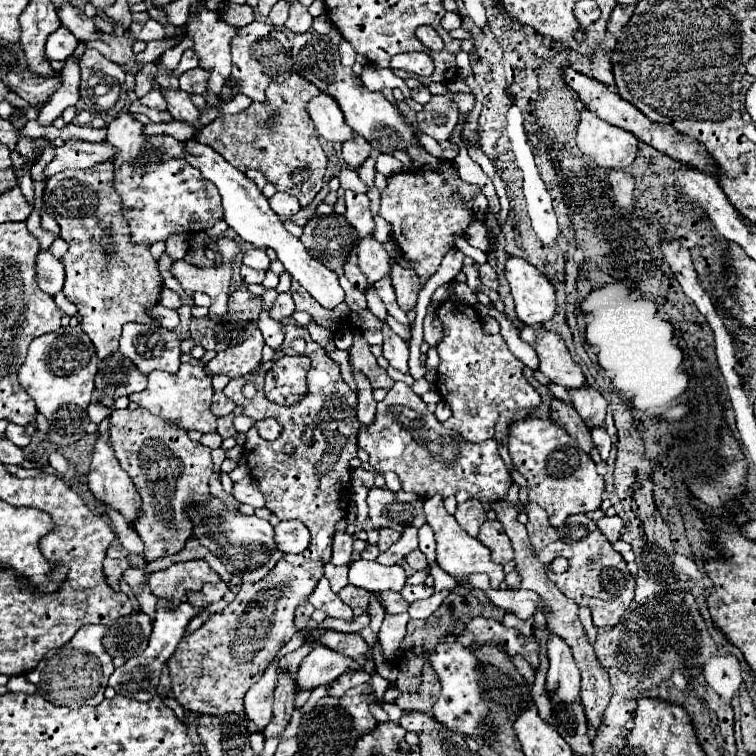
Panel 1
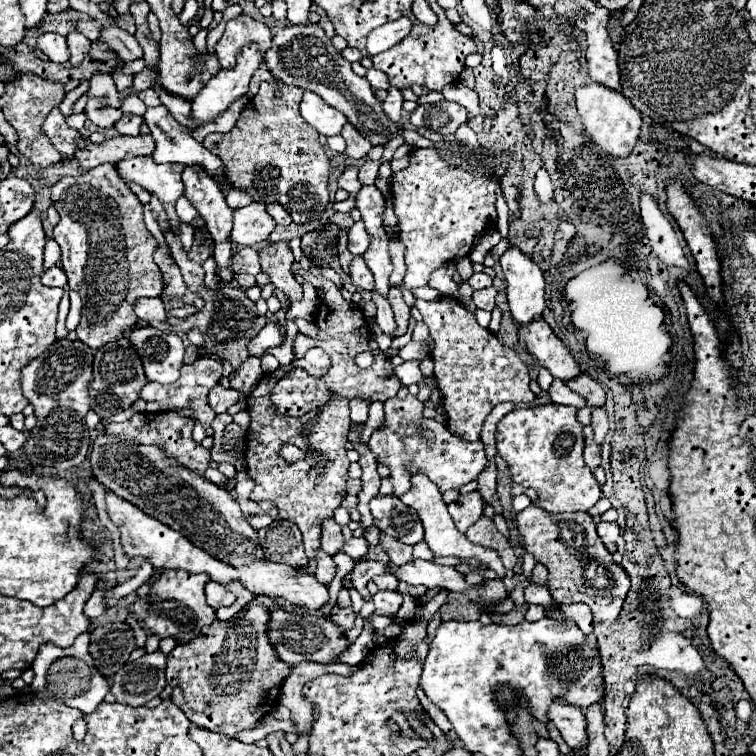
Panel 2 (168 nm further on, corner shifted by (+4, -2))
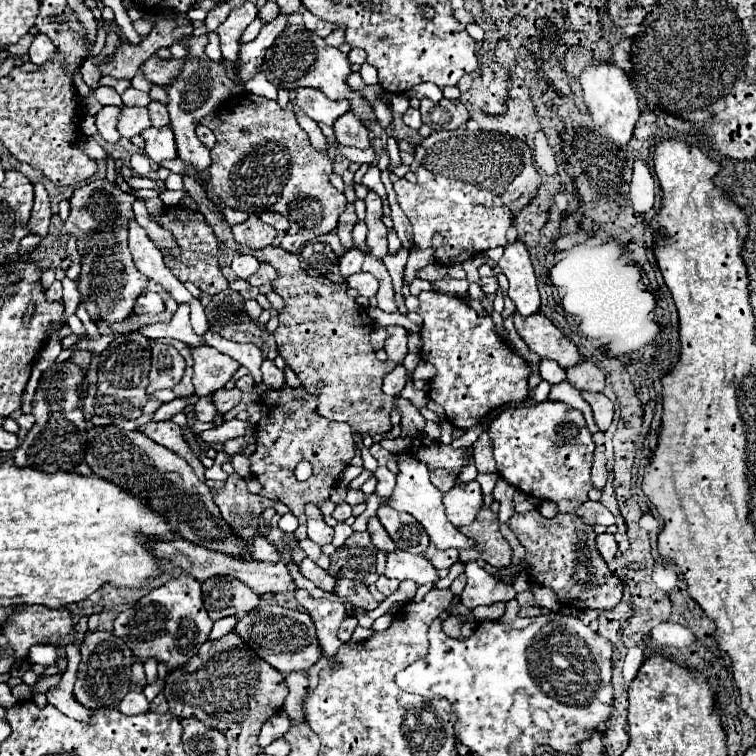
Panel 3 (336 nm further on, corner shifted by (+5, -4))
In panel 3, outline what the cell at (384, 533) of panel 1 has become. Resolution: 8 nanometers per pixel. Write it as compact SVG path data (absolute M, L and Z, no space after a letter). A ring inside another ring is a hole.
M354 532L348 542L330 558L330 574L336 578L362 580L376 572L376 548L370 542L368 532Z

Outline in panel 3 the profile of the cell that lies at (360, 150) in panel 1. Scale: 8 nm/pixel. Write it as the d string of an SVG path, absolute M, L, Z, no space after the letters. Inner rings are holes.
M346 112L342 118L334 122L334 134L336 134L336 140L344 146L354 146L362 150L370 148L368 128L352 112Z

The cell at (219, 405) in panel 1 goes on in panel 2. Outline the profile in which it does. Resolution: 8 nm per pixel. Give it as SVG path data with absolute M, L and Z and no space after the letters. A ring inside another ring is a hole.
M217 384L217 386L209 392L209 404L211 404L211 408L213 408L217 414L227 412L227 408L233 406L237 400L239 400L239 392L233 390L233 388L227 390L227 388L223 388L221 384Z

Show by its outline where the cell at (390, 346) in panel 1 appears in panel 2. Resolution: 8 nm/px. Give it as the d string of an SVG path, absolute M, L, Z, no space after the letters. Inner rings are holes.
M373 290L371 294L373 294L373 302L377 304L377 316L375 316L375 320L377 320L379 328L381 328L385 334L391 336L391 332L395 330L395 320L393 320L391 304L389 304L389 300L387 300L385 296L381 296L377 290Z

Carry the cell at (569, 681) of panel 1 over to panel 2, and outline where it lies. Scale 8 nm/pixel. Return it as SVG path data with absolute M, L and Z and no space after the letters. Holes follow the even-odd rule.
M555 700L549 708L549 718L555 724L555 728L561 732L563 740L571 748L571 752L581 752L587 748L587 720L581 712L581 708L571 708L569 704L563 704L561 700Z

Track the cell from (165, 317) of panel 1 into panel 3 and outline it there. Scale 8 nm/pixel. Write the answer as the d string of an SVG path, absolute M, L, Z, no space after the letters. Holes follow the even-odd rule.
M144 292L142 296L138 296L136 306L134 306L134 314L160 314L164 312L164 300L160 294L156 292Z

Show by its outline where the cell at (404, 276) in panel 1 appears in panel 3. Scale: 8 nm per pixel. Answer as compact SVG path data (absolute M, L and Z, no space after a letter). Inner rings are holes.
M386 326L386 344L384 344L384 350L388 354L388 358L392 362L402 362L406 352L408 352L408 330L402 328L402 326Z

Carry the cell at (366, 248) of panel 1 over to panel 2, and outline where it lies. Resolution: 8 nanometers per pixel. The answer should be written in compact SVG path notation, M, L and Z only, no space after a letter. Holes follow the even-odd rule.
M353 258L353 262L349 264L349 276L351 276L353 284L355 284L357 288L361 288L361 290L371 292L371 290L375 288L371 270L367 268L367 264L365 264L363 258Z

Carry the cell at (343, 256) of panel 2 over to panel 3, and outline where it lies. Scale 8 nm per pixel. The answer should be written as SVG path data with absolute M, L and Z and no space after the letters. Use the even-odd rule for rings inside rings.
M348 204L346 210L340 214L340 220L338 220L338 226L336 226L336 234L338 234L338 238L340 238L340 244L342 244L346 250L350 250L350 248L354 246L354 242L352 242L352 228L354 228L356 220L358 220L358 218L356 218L356 214L354 214L354 206Z

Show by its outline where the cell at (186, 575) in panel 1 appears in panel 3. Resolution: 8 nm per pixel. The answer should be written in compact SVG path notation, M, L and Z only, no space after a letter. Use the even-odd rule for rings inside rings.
M188 574L172 578L166 584L154 588L134 606L120 612L114 620L114 634L126 640L134 656L138 656L142 662L150 656L164 660L168 664L168 670L182 666L194 654L198 654L198 648L208 640L210 630L212 620L206 614L202 602L200 582Z

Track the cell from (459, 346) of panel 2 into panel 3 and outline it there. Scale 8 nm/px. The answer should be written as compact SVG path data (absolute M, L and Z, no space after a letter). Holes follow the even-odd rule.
M420 292L418 294L420 306L418 314L424 320L424 326L420 330L422 334L422 360L432 362L436 366L436 376L430 380L430 398L438 402L446 410L446 418L450 424L454 424L460 430L466 430L474 424L478 424L490 410L500 408L508 402L524 402L528 398L528 376L530 366L522 356L518 356L510 344L494 334L494 322L490 316L478 314L474 308L470 308L462 298L456 298L452 294L442 292Z

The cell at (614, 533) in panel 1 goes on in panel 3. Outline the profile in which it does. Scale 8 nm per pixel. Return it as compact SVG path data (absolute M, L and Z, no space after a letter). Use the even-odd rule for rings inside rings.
M608 532L596 536L596 546L598 546L598 550L600 550L600 554L602 554L602 558L606 562L610 562L614 558L616 550L618 550L618 544L614 540L614 534L608 534Z

